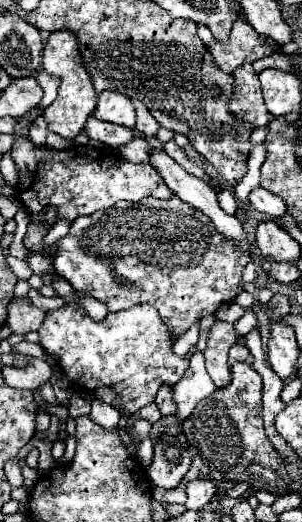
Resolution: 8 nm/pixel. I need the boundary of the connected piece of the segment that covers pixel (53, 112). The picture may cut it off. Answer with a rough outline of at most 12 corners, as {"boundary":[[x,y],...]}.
{"boundary":[[51,32],[41,58],[61,78],[43,118],[73,140],[97,96],[71,32]]}

